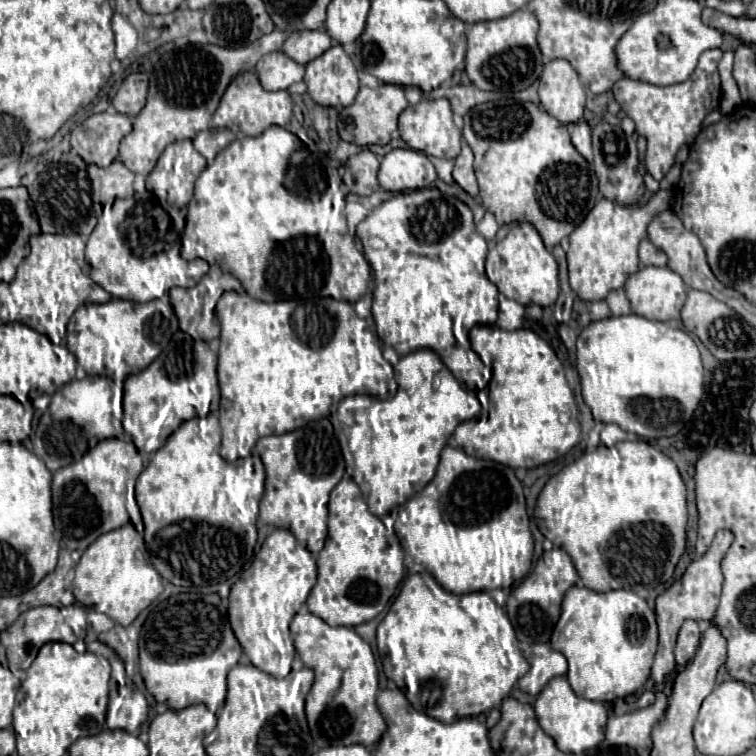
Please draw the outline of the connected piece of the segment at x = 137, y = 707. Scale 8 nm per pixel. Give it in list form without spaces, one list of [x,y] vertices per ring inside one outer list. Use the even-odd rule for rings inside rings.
[[[111,678],[109,682],[109,702],[107,706],[106,725],[109,729],[127,730],[127,732],[135,732],[145,720],[147,720],[147,700],[139,690],[127,684],[127,690],[113,690],[111,692]]]

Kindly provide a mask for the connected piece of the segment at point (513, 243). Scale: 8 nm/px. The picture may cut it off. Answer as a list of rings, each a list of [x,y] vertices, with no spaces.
[[[511,222],[499,228],[497,236],[489,242],[485,272],[501,294],[523,306],[551,306],[559,296],[557,262],[529,222]]]

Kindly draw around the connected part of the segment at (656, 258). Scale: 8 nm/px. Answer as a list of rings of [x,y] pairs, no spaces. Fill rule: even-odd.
[[[643,238],[639,244],[639,260],[643,266],[667,266],[667,256],[647,238]]]

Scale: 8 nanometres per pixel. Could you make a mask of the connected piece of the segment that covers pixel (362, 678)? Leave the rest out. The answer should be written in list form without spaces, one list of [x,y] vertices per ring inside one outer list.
[[[309,610],[295,614],[291,622],[291,636],[299,658],[315,672],[315,682],[305,698],[305,714],[315,746],[377,744],[385,732],[385,720],[376,705],[379,680],[369,644],[353,628],[329,626]]]

